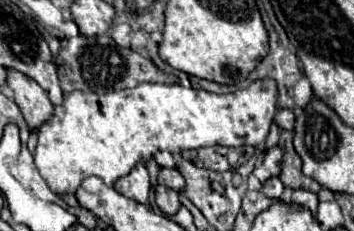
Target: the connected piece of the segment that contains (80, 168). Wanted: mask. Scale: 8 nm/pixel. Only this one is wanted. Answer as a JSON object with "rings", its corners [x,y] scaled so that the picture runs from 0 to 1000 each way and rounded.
{"rings":[[[729,342],[718,359],[706,359],[701,377],[689,385],[672,385],[661,403],[599,403],[599,394],[576,394],[576,385],[542,385],[542,377],[520,377],[520,368],[441,368],[441,359],[395,359],[373,385],[339,385],[339,394],[316,394],[316,403],[254,403],[254,394],[203,394],[192,411],[181,411],[181,437],[175,455],[158,455],[153,463],[153,489],[147,506],[113,550],[113,584],[107,584],[107,636],[96,654],[96,706],[113,740],[113,758],[130,775],[136,810],[175,844],[175,835],[215,835],[215,818],[226,810],[232,775],[254,766],[254,758],[271,758],[282,766],[299,801],[322,801],[322,784],[333,784],[339,766],[362,758],[379,714],[390,697],[418,697],[429,680],[435,654],[480,654],[480,662],[514,662],[525,645],[565,645],[565,636],[599,636],[599,628],[633,628],[633,636],[678,636],[678,628],[712,628],[712,636],[729,636],[751,610],[757,593],[757,567],[763,567],[763,541],[785,489],[785,368],[774,342]]]}

